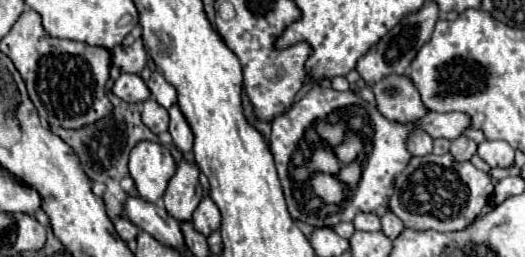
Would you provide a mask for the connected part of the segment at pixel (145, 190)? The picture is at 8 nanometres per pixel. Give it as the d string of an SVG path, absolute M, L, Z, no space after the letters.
M139 141L139 145L135 145L131 149L131 155L129 155L129 173L135 181L135 187L139 191L139 195L145 199L145 201L159 201L167 189L167 183L169 179L175 175L175 161L169 153L167 147L163 147L161 143L153 143L153 141Z

